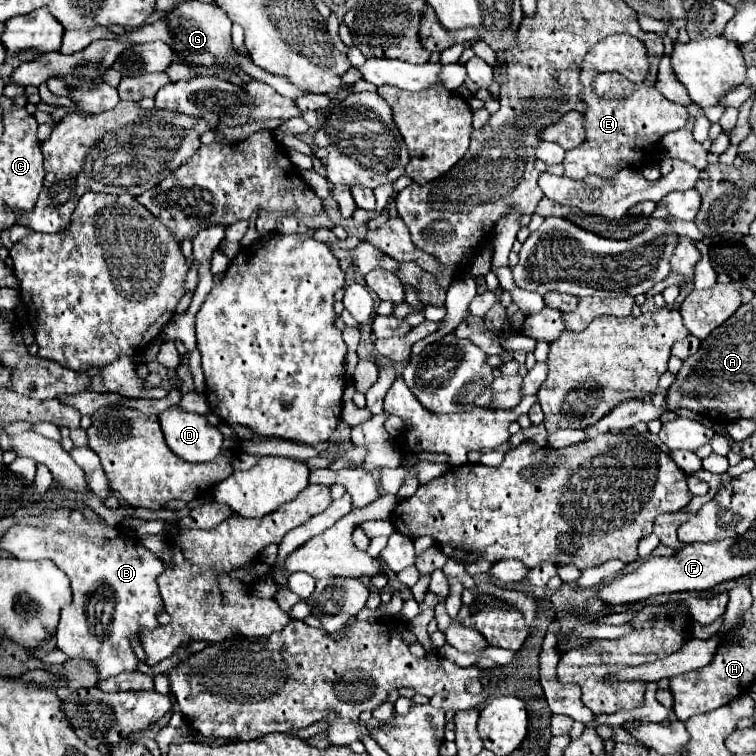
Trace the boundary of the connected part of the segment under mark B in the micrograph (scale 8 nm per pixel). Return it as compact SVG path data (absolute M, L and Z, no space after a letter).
M55 509L51 519L43 519L43 527L35 525L15 525L1 539L1 549L17 559L51 559L71 581L73 603L63 607L61 623L57 627L57 647L71 659L87 659L95 665L99 681L115 677L123 671L135 671L139 659L131 647L131 637L139 635L143 629L155 629L159 625L157 615L163 611L159 597L157 577L165 569L163 563L153 557L139 539L125 537L121 529L109 527L103 521L83 521L73 525L69 521L71 509Z

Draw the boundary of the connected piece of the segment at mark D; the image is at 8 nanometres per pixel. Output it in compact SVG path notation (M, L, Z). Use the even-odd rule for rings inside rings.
M169 407L159 421L171 451L189 463L211 463L223 449L223 435L203 415Z

